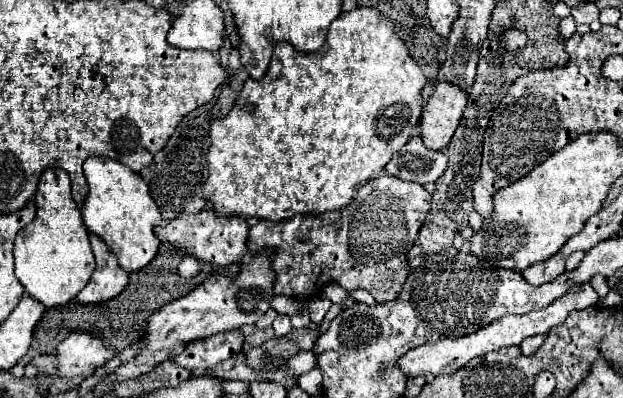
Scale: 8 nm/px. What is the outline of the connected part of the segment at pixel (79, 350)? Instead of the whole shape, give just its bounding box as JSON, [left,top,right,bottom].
[57,332,115,378]

